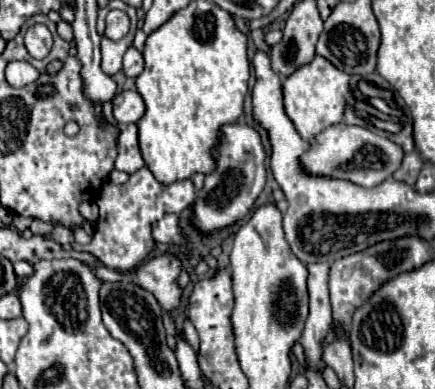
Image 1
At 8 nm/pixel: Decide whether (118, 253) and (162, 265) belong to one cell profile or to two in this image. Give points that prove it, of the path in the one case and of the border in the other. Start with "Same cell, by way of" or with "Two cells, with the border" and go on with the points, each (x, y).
Two cells, with the border (98, 263), (105, 265), (110, 269), (115, 269), (116, 271), (130, 272), (147, 259)

